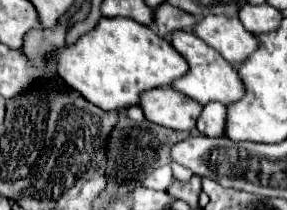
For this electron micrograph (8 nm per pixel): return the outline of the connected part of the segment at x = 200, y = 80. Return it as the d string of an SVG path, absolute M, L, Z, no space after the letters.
M175 32L171 38L171 44L175 46L175 50L189 62L189 72L179 78L177 82L173 82L173 88L183 92L185 96L197 100L199 104L207 104L207 102L221 102L225 106L237 102L239 98L243 98L245 94L245 86L237 74L237 70L211 46L207 46L199 36L195 36L193 32Z

